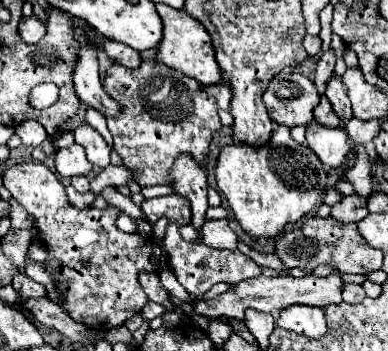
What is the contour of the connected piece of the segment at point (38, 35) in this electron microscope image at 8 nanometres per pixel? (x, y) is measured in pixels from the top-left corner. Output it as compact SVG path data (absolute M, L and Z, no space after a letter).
M31 16L31 18L21 18L21 24L19 24L19 34L25 42L29 44L35 44L39 42L43 36L45 36L45 22L39 20L37 16Z

